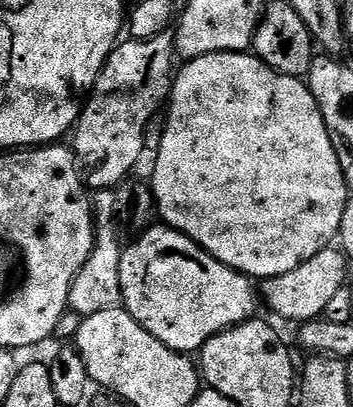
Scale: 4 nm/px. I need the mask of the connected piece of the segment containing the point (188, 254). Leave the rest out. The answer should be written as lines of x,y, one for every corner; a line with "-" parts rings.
156,223
153,229
146,230
132,246
129,244
125,248
120,274
123,308
139,325
146,327
146,331
150,331
158,343
185,355
199,354
200,348
214,339
214,335
255,318
256,308
261,308
262,305
262,297
253,278
237,269
226,267
226,263
214,259
201,245
163,223

